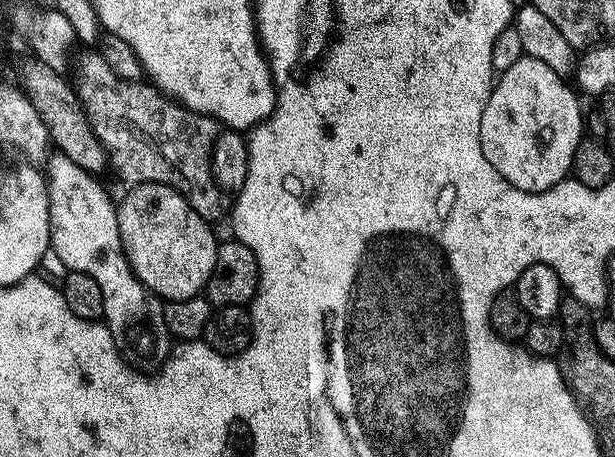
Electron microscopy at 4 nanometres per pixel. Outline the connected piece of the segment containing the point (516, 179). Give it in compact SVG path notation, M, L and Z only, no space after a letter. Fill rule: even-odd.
M524 56L513 64L513 68L502 71L494 79L485 112L481 112L481 152L487 162L495 166L496 172L502 174L503 181L511 183L516 190L548 190L567 178L575 165L579 143L585 137L585 110L575 99L576 91L570 85L567 87L559 79L558 72L543 61L542 57Z

